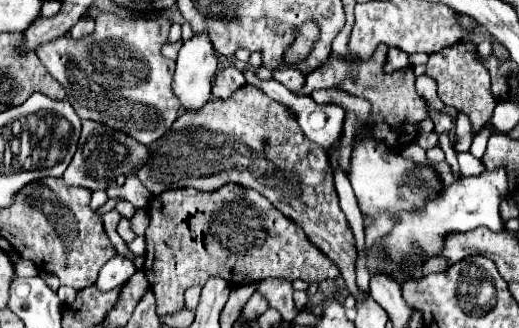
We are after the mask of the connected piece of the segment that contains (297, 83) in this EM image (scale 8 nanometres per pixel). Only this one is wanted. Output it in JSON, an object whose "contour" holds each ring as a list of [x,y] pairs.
{"contour":[[[289,68],[283,71],[275,71],[275,73],[273,73],[273,79],[281,81],[281,83],[283,83],[285,87],[289,87],[291,91],[299,91],[299,89],[303,89],[305,73],[296,68]]]}

